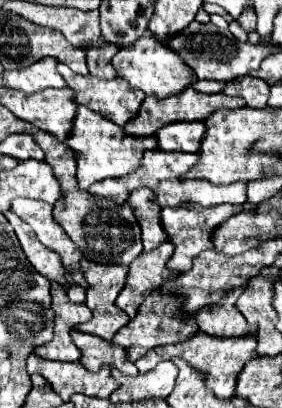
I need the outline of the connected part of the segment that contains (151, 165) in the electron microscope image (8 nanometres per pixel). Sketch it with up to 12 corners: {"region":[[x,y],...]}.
{"region":[[150,149],[138,171],[88,193],[122,205],[140,187],[158,207],[246,203],[246,183],[180,179],[196,153]]}

